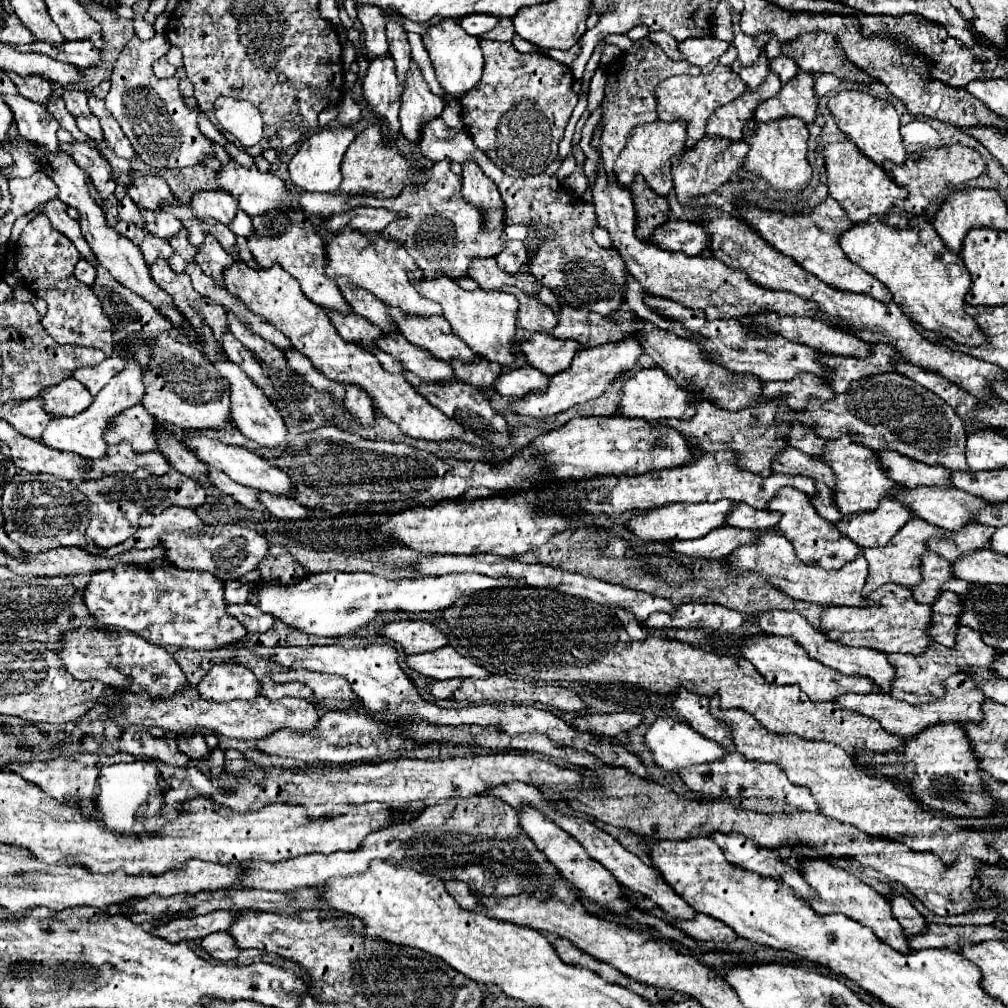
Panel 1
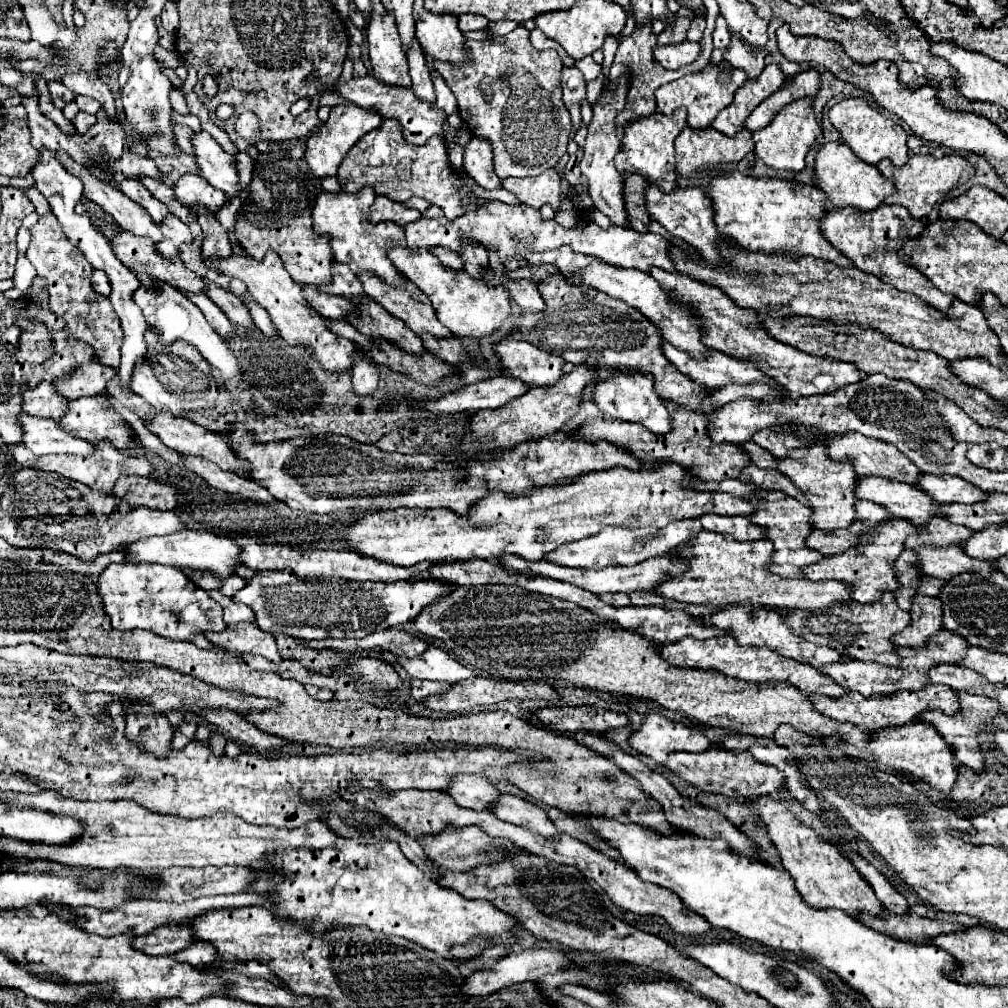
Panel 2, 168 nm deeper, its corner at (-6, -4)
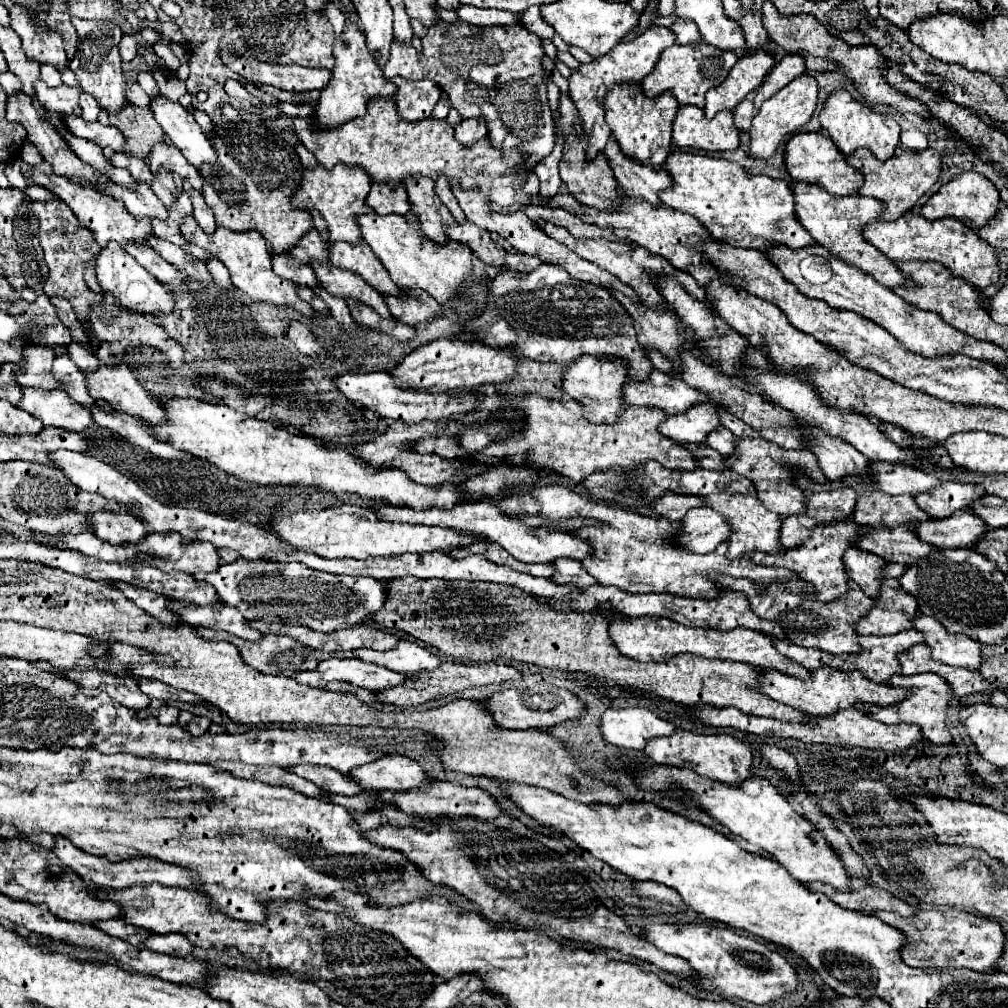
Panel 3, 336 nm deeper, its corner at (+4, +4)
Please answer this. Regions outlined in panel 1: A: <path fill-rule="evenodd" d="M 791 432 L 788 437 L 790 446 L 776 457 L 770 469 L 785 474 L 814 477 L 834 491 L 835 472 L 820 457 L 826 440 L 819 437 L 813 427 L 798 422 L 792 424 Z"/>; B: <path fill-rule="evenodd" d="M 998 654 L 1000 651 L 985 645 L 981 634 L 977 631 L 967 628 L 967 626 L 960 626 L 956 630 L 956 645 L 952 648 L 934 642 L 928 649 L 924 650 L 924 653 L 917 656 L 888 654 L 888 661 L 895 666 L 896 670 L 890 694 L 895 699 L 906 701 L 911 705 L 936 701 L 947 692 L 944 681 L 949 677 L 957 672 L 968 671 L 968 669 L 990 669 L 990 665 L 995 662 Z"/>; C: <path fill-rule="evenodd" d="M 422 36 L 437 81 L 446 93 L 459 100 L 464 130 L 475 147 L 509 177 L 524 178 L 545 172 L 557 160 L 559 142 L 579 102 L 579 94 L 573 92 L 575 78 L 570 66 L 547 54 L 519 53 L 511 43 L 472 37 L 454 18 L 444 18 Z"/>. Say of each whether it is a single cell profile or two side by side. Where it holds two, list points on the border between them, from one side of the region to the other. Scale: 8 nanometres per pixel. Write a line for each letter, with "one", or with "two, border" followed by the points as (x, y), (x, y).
A: two, border (789, 446), (796, 447), (808, 454), (819, 456)
B: one
C: two, border (480, 38), (479, 48), (483, 57), (482, 75), (478, 82), (459, 100)

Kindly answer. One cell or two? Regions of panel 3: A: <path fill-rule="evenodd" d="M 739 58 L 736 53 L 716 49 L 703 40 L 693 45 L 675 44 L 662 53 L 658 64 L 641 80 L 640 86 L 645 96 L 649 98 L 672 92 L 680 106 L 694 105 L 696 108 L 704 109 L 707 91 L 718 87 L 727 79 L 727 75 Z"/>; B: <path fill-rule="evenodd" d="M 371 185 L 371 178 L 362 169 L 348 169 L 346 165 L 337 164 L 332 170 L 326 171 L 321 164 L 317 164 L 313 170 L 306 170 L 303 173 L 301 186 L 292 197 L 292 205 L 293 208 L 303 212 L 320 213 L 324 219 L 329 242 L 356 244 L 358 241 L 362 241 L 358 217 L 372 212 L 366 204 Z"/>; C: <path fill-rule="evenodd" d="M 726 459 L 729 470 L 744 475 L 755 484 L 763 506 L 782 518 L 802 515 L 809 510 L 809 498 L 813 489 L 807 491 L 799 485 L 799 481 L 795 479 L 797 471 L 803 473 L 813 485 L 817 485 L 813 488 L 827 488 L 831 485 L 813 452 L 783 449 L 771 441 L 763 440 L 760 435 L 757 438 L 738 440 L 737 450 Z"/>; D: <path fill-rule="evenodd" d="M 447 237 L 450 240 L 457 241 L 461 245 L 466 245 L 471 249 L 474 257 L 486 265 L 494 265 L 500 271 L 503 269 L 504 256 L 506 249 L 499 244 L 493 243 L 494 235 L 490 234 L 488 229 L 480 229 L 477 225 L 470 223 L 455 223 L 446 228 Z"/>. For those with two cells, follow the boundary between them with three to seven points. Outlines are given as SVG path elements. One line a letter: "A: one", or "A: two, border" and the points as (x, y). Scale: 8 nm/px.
A: one
B: one
C: one
D: one

